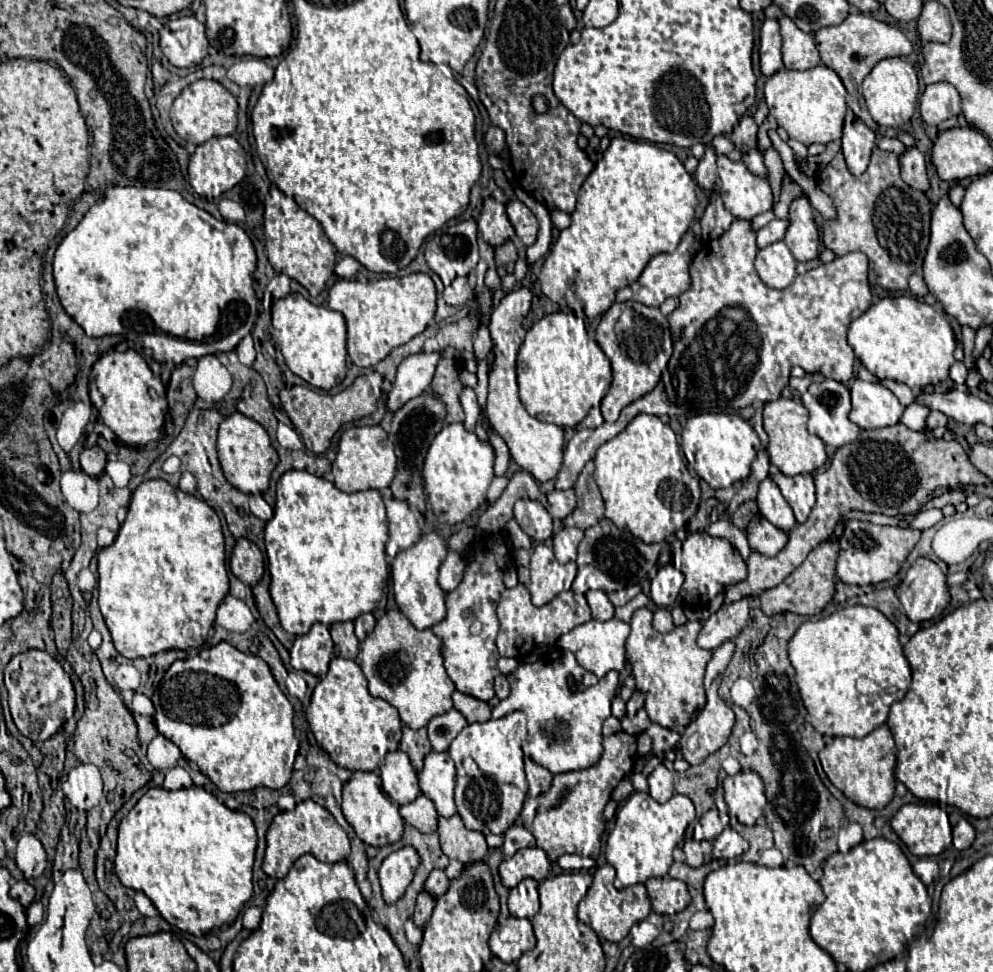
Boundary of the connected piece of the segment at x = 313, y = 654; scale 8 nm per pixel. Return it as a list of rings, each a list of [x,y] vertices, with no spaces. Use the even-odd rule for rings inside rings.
[[[316,623],[306,635],[296,637],[290,653],[290,663],[298,671],[308,671],[316,677],[324,677],[328,671],[330,655],[334,651],[328,627]]]

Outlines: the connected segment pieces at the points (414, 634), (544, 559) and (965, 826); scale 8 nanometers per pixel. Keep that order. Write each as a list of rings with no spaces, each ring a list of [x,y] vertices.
[[[392,609],[386,611],[386,615],[376,623],[356,657],[356,663],[360,663],[368,679],[370,695],[394,705],[400,713],[400,719],[412,729],[420,729],[432,717],[452,709],[454,683],[444,669],[440,647],[440,639],[430,629],[414,629],[414,625],[398,609]]]
[[[536,545],[532,551],[532,563],[530,563],[530,575],[532,581],[528,585],[528,593],[532,597],[532,603],[536,607],[542,607],[546,603],[550,603],[560,591],[569,590],[577,574],[577,564],[575,561],[568,562],[567,564],[560,564],[556,561],[552,549],[548,545]]]
[[[960,819],[958,825],[952,829],[952,837],[954,837],[954,847],[962,851],[968,849],[976,839],[976,829],[966,819]]]

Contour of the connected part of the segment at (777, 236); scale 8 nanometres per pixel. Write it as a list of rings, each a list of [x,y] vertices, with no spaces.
[[[774,219],[766,227],[762,227],[756,233],[756,245],[758,245],[758,249],[764,249],[766,245],[770,245],[774,241],[782,241],[784,233],[786,233],[786,227],[788,227],[788,221],[782,221],[782,219]]]

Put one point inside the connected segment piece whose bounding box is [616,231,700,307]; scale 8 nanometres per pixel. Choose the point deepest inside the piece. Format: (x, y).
(666, 275)

